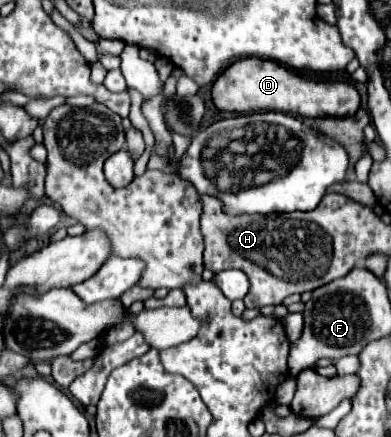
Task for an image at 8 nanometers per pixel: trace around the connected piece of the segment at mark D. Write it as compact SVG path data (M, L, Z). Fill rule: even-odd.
M237 59L231 63L211 87L213 103L219 111L283 111L301 117L347 117L359 109L359 93L349 83L323 83L303 79L283 65L269 59Z

